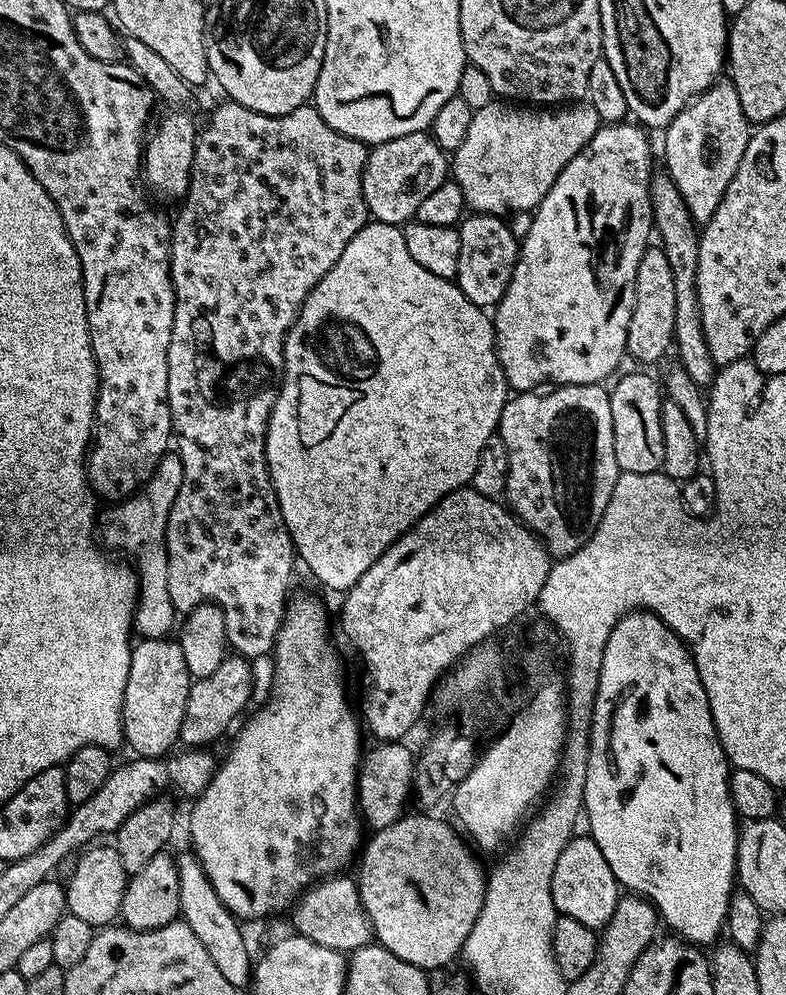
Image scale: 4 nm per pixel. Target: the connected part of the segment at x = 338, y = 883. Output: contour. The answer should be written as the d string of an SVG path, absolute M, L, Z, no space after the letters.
M332 874L311 885L295 901L291 912L295 935L304 936L310 942L318 942L318 946L326 946L335 952L350 954L373 943L374 937L372 924L360 901L357 881L344 875L348 874Z

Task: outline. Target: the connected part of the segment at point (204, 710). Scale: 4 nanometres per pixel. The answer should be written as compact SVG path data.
M229 658L202 680L196 680L190 694L186 698L186 714L182 718L180 727L181 745L192 750L204 750L212 744L236 719L240 711L248 704L252 696L252 668L251 663L240 658Z

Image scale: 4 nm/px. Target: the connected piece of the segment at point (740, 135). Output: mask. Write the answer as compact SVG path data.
M728 78L717 79L705 92L699 92L663 129L666 174L674 186L678 186L678 194L682 194L682 202L697 225L707 224L714 210L718 210L718 202L722 202L730 178L738 174L738 162L742 162L742 154L746 154L749 135L750 121L742 110L742 102L738 102L738 90Z

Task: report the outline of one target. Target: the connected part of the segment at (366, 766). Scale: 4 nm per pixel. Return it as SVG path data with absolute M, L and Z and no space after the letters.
M380 742L363 753L360 762L360 779L356 781L358 812L369 824L369 829L379 830L390 826L405 815L413 795L412 779L418 776L418 764L412 761L412 752L404 742Z

